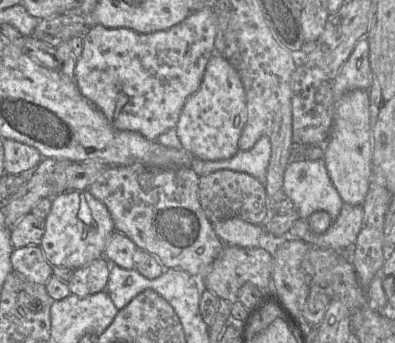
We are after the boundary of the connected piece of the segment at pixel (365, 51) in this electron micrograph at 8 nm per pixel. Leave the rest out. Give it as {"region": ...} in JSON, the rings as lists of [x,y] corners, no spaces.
{"region":[[[367,37],[358,40],[350,56],[331,82],[335,101],[343,94],[355,89],[369,90],[372,83],[372,73]]]}

